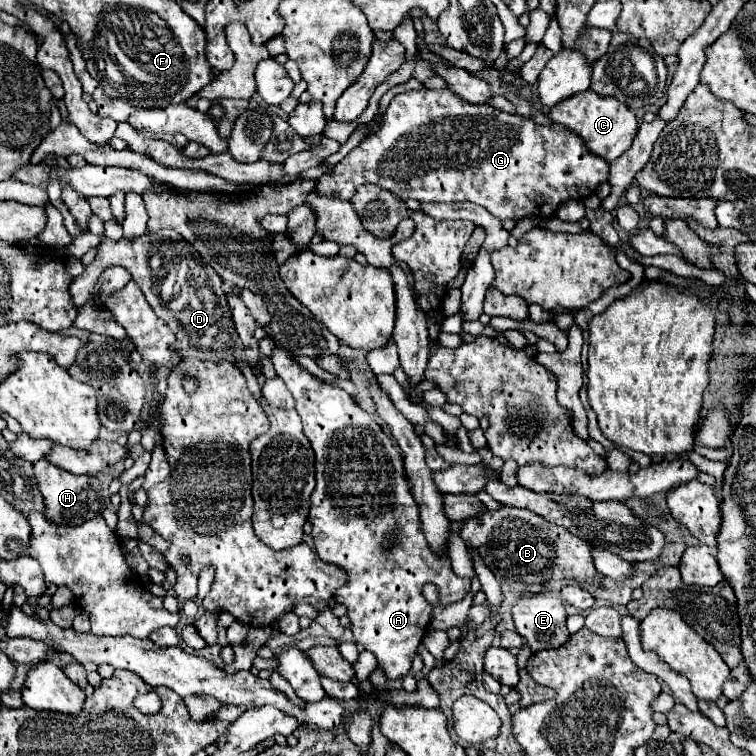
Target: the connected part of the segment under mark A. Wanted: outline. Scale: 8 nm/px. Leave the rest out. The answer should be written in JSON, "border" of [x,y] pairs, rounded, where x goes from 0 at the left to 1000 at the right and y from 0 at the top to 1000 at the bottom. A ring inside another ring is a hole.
{"border":[[[373,459],[362,462],[360,480],[365,493],[376,501],[378,512],[392,528],[392,544],[397,546],[397,554],[402,560],[402,575],[410,581],[418,599],[418,647],[410,657],[415,726],[426,742],[455,753],[460,761],[460,771],[442,784],[442,792],[444,798],[460,803],[463,832],[471,843],[471,851],[497,866],[500,885],[511,893],[511,898],[519,901],[534,896],[542,890],[550,856],[563,840],[571,816],[571,803],[561,792],[558,776],[563,771],[577,774],[582,800],[595,800],[608,795],[622,782],[622,769],[608,766],[598,755],[593,737],[577,737],[574,729],[566,724],[556,702],[553,668],[532,623],[532,602],[508,575],[492,549],[479,544],[458,517],[423,507],[421,499],[410,496],[402,485],[389,480]],[[519,702],[524,702],[526,710],[524,724],[519,729],[508,729],[505,718]]]}

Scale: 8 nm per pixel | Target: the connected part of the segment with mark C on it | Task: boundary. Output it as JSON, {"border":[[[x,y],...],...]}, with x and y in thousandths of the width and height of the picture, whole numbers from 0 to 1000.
{"border":[[[772,120],[770,126],[746,131],[743,136],[738,136],[728,144],[725,155],[730,163],[746,165],[749,171],[754,171],[765,181],[770,181],[778,200],[802,213],[812,213],[825,200],[831,200],[833,189],[839,187],[839,179],[844,173],[844,160],[828,139],[817,136],[817,131],[812,131],[812,128],[791,128],[791,126],[786,126],[786,120]]]}

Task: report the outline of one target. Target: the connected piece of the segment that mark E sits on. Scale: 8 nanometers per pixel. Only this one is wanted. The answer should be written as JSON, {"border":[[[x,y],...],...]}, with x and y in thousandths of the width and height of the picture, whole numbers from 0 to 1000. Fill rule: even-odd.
{"border":[[[714,784],[688,790],[677,800],[677,819],[683,835],[696,845],[698,856],[712,864],[717,858],[735,858],[751,848],[746,798],[733,784]]]}

